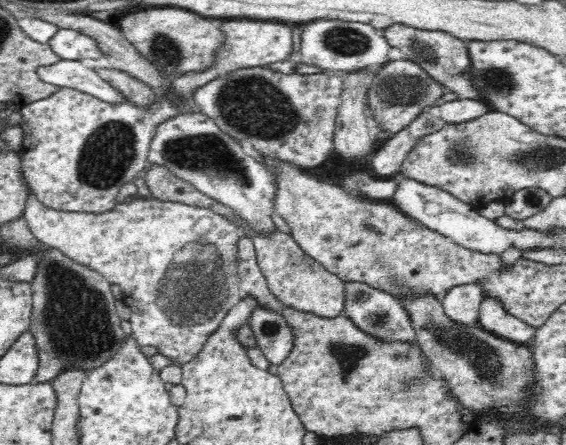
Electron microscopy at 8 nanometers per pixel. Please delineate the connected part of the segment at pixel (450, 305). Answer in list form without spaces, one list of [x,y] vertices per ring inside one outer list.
[[[466,284],[452,288],[441,301],[445,313],[454,322],[467,327],[478,326],[482,293],[479,284]]]

